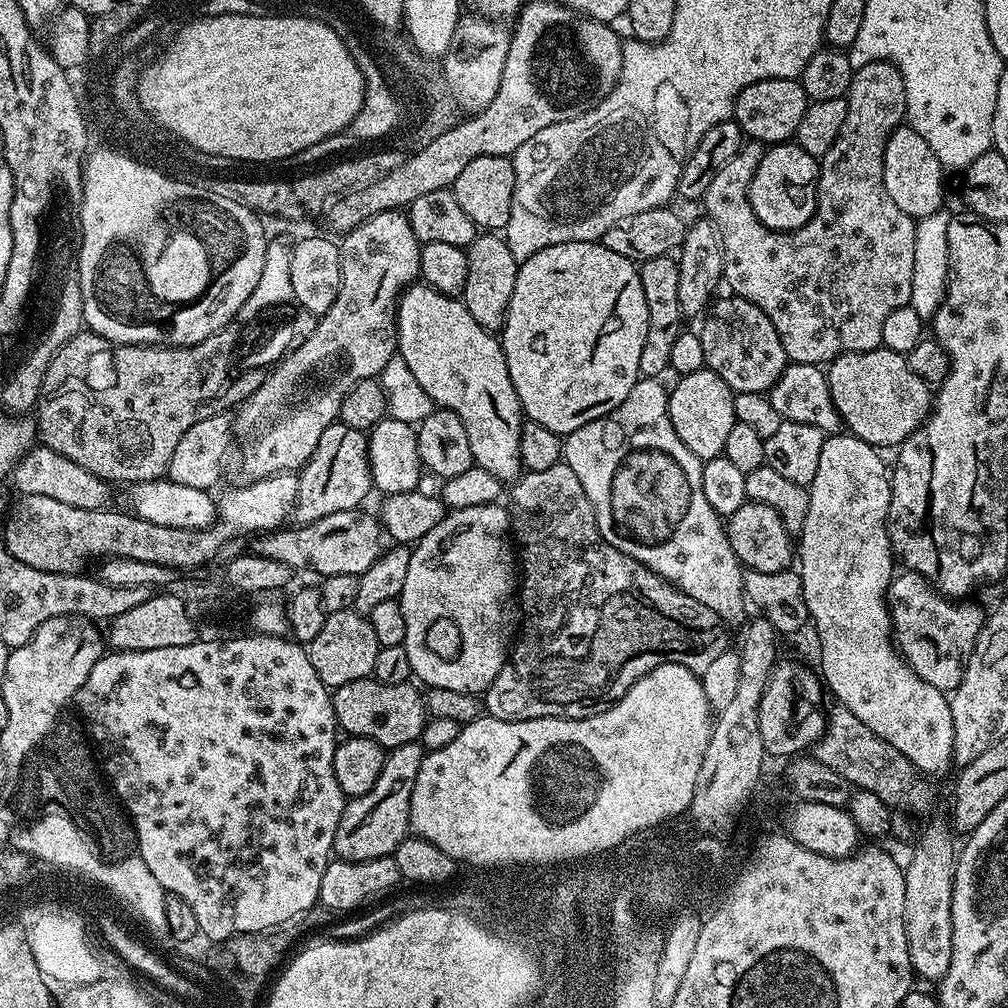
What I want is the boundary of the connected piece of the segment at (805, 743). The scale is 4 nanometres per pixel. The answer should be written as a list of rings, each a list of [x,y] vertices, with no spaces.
[[[781,659],[773,668],[758,710],[758,730],[769,757],[795,758],[807,753],[824,733],[826,688],[821,677],[812,672],[796,660]]]

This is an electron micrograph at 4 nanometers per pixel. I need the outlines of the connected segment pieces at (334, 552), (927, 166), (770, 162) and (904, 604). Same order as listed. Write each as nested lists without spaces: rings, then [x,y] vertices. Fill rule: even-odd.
[[[360,508],[338,510],[338,514],[326,514],[318,522],[300,524],[296,528],[281,526],[261,535],[255,551],[261,556],[282,562],[290,570],[309,568],[320,578],[348,574],[359,577],[384,555],[386,551],[386,532],[379,519]]]
[[[910,126],[895,128],[886,142],[884,155],[884,181],[886,194],[902,210],[902,214],[911,216],[913,220],[922,219],[941,211],[944,205],[944,176],[946,170],[938,162],[934,150],[926,146],[922,134],[918,134]]]
[[[795,142],[773,144],[767,149],[754,170],[748,197],[758,218],[775,232],[792,232],[800,228],[816,209],[816,182],[820,178],[820,161]]]
[[[901,571],[888,586],[888,612],[892,616],[892,635],[896,641],[897,648],[904,661],[922,678],[922,682],[930,682],[942,693],[951,694],[964,677],[964,666],[968,656],[975,650],[976,637],[980,635],[986,621],[986,612],[983,612],[972,602],[957,602],[955,599],[946,597],[943,593],[936,591],[932,583],[917,572]]]

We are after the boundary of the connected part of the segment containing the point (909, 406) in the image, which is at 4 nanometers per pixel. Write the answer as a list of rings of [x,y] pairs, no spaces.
[[[883,346],[869,352],[847,352],[827,365],[826,375],[843,427],[877,450],[895,449],[924,425],[932,410],[933,389],[910,370],[903,352]]]

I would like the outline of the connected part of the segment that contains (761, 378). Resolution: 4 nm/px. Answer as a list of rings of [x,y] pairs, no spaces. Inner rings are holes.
[[[727,294],[724,298],[717,297],[705,315],[703,326],[699,327],[700,341],[702,342],[705,367],[718,374],[733,393],[767,393],[771,391],[774,382],[781,377],[789,364],[788,355],[782,347],[778,332],[766,314],[748,299],[735,294]]]

